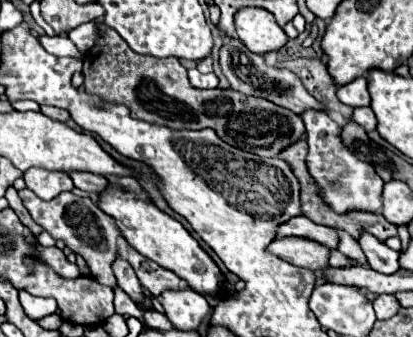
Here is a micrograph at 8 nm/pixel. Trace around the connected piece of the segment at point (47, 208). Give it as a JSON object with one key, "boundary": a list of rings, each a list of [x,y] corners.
{"boundary":[[[21,190],[19,192],[25,208],[29,210],[29,214],[33,216],[33,220],[43,228],[47,230],[55,240],[63,240],[67,248],[71,248],[73,254],[81,256],[93,278],[103,284],[103,286],[109,286],[109,288],[115,288],[117,282],[115,282],[115,274],[113,274],[113,262],[117,260],[119,256],[119,246],[117,246],[117,238],[121,236],[119,228],[115,226],[115,222],[111,220],[111,216],[107,216],[105,212],[99,210],[97,204],[93,204],[91,198],[79,198],[71,192],[61,192],[61,196],[45,202],[41,200],[39,196],[35,196],[31,190]]]}

